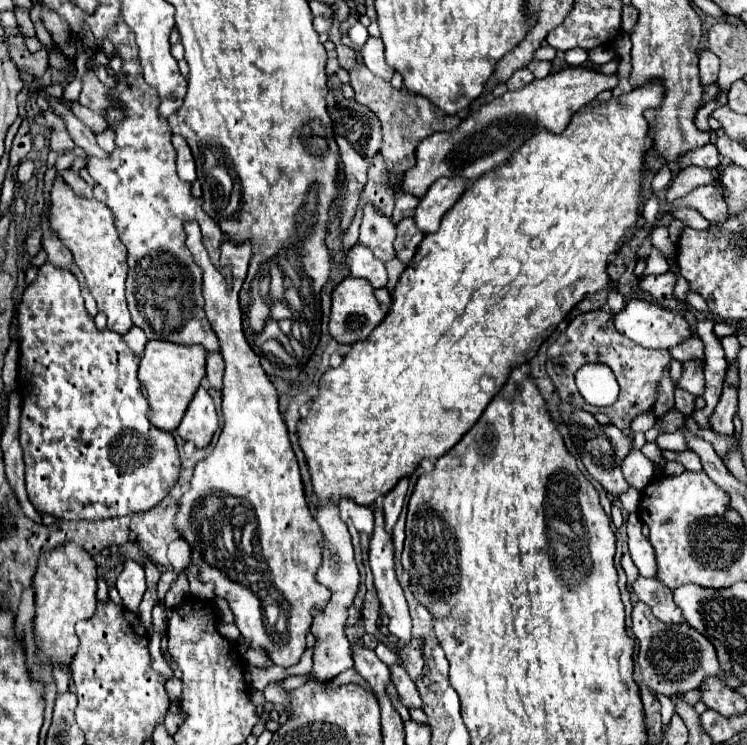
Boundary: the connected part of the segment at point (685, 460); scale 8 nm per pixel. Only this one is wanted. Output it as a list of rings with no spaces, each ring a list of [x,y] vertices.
[[[683,450],[683,452],[663,452],[663,458],[665,460],[675,460],[679,464],[683,464],[687,470],[695,470],[695,472],[701,470],[699,456],[695,452],[691,452],[691,450]]]

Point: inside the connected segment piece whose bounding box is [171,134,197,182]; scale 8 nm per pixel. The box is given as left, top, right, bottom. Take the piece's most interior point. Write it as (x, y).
(185, 164)

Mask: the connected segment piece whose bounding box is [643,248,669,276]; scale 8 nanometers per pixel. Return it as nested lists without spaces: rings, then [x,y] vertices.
[[[653,248],[651,256],[647,258],[647,268],[645,268],[645,274],[643,276],[647,276],[647,274],[665,274],[667,270],[669,270],[667,260]]]

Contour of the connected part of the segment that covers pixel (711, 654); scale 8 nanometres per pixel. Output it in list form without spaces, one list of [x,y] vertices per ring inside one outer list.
[[[637,602],[631,612],[631,628],[639,640],[637,660],[641,666],[641,678],[653,694],[675,698],[693,688],[699,688],[705,678],[719,676],[721,666],[717,662],[713,644],[689,624],[665,624],[651,614],[649,606]]]

